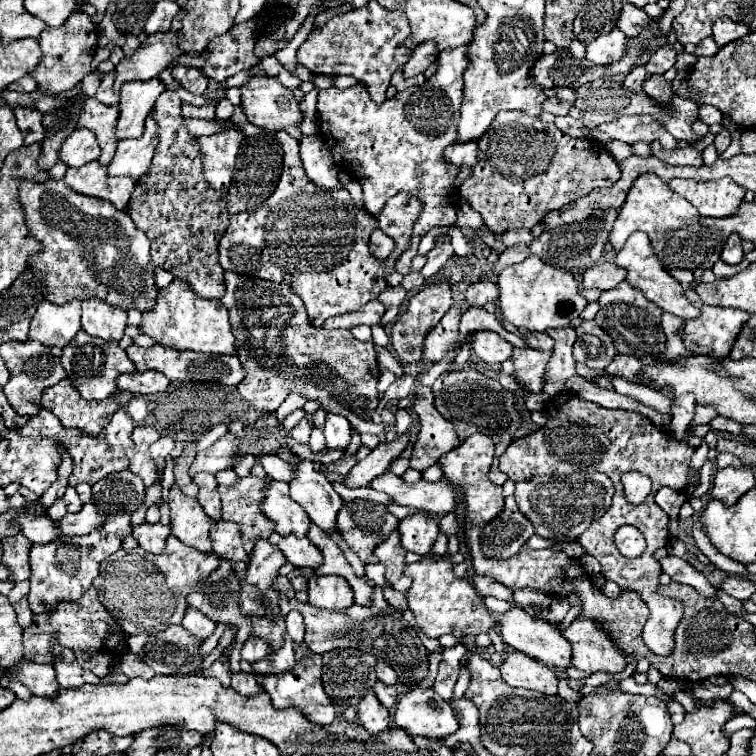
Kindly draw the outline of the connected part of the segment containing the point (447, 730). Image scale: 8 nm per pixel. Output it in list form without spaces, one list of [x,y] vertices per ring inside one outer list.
[[[410,690],[398,700],[394,722],[410,736],[442,738],[458,730],[450,704],[434,690]]]

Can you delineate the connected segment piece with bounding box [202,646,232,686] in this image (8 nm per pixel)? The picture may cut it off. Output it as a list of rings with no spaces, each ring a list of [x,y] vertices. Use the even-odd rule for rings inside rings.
[[[232,646],[226,648],[224,654],[222,654],[222,658],[216,660],[216,662],[214,662],[210,668],[206,668],[202,674],[204,674],[204,676],[218,678],[224,686],[230,686],[230,668],[228,668],[228,654],[230,654],[230,650],[232,650]]]

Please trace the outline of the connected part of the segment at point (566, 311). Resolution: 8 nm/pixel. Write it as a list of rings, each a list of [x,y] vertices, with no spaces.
[[[528,256],[520,264],[512,264],[498,274],[500,286],[500,320],[512,322],[516,328],[530,328],[530,332],[546,332],[548,328],[564,328],[578,318],[586,308],[586,298],[580,294],[578,280],[566,268],[556,268],[536,256]]]

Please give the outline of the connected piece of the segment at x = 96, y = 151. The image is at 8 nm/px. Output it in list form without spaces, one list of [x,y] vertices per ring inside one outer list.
[[[80,128],[68,140],[64,142],[64,148],[60,150],[60,160],[68,166],[84,166],[86,162],[92,162],[100,156],[100,146],[92,130]]]

